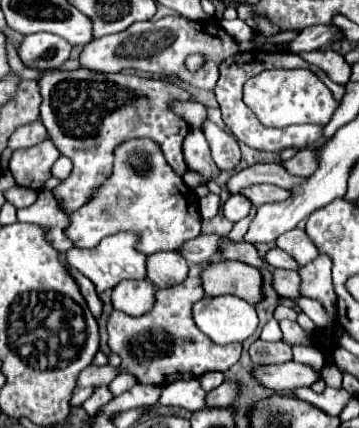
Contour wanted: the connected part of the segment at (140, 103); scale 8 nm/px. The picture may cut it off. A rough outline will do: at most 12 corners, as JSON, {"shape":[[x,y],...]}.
{"shape":[[45,69],[41,121],[71,175],[71,213],[113,169],[113,149],[151,137],[183,175],[191,95],[131,73]]}

